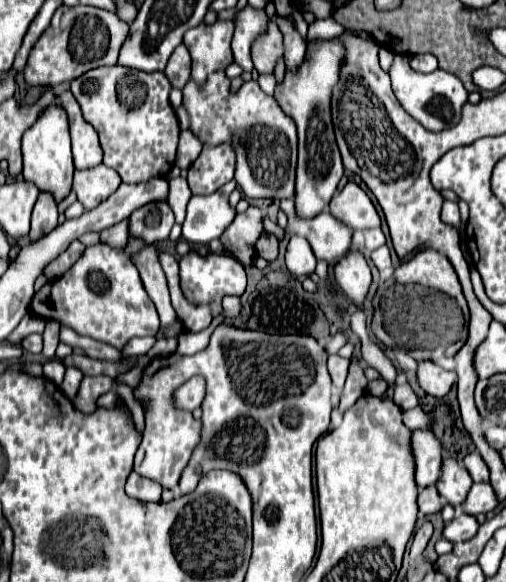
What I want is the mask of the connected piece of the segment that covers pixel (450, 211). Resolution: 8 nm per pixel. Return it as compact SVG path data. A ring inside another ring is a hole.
M443 202L441 218L443 218L443 222L453 224L461 232L461 220L459 220L459 206L457 206L457 202Z

